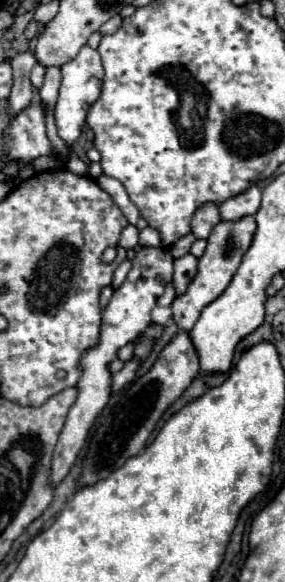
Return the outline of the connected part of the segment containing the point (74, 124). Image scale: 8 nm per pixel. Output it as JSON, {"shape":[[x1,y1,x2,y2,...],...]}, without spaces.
{"shape":[[83,46,79,50,79,54,71,62,67,62,65,66,61,66,61,72,63,72,63,82,61,82,61,88,59,88,59,100,57,100,57,108,55,108,55,120,57,120,59,136,67,144,73,144,81,136,81,130,85,126,85,118,87,118,87,112,91,110,91,104,101,94,103,66,101,66,99,52,93,50,93,48,89,48,89,46]]}

